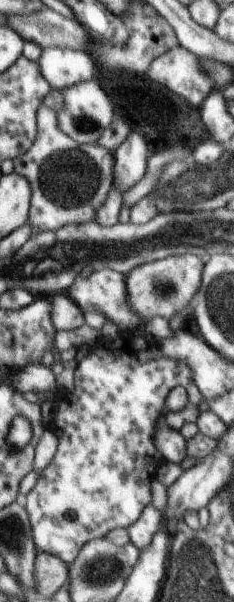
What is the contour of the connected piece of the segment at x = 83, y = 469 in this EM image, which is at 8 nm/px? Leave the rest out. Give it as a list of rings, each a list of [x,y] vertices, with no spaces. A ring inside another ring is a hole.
[[[124,331],[115,340],[115,344],[111,344],[109,350],[104,348],[109,348],[109,346],[99,346],[99,348],[97,348],[97,344],[91,346],[91,350],[88,350],[87,354],[78,362],[74,372],[74,388],[72,392],[65,388],[58,388],[55,392],[52,402],[52,420],[47,425],[47,429],[52,431],[58,438],[56,453],[53,460],[39,473],[35,486],[33,486],[22,501],[32,525],[32,539],[37,552],[56,556],[67,564],[72,563],[76,559],[76,556],[84,548],[85,543],[96,538],[105,537],[112,530],[118,528],[127,529],[141,516],[145,507],[152,502],[152,482],[155,481],[157,470],[161,464],[166,462],[164,454],[154,443],[154,429],[158,424],[162,412],[165,414],[165,424],[169,428],[179,431],[185,422],[196,422],[200,415],[199,404],[205,399],[194,383],[193,369],[180,360],[165,356],[158,343],[150,337],[146,338],[143,335],[136,334],[134,331]],[[175,386],[183,386],[185,388],[188,402],[183,410],[165,412],[165,398],[167,398],[167,395]]]

